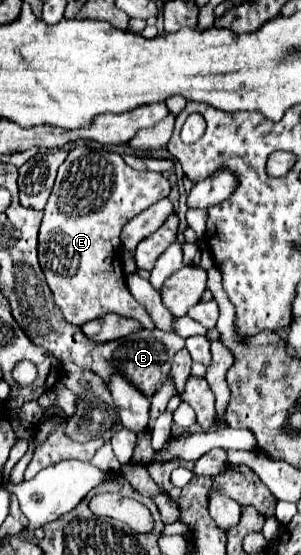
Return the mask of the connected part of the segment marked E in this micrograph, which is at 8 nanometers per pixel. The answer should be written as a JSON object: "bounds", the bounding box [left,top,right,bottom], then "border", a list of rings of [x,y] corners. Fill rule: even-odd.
{"bounds":[39,143,169,329],"border":[[[83,143],[69,151],[69,157],[59,167],[39,229],[39,263],[67,323],[83,325],[107,313],[117,313],[141,321],[145,329],[155,327],[145,307],[135,301],[125,285],[119,233],[137,213],[167,197],[169,189],[165,175],[135,171],[119,153],[91,149]],[[83,193],[91,195],[87,205],[93,205],[93,211],[89,213],[83,209],[85,201],[77,199]]]}

